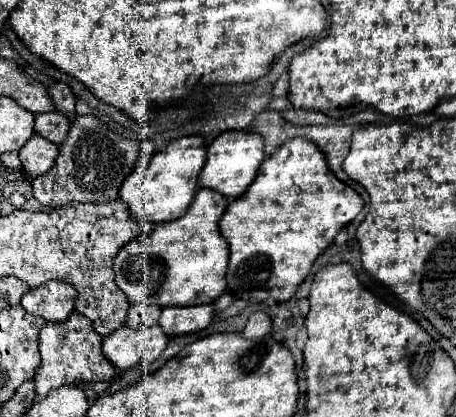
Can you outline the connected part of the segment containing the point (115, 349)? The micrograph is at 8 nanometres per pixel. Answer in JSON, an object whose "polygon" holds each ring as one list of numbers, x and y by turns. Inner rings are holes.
{"polygon":[[158,325,152,329,128,329,120,327,112,337,102,339,102,355,124,373,140,363,152,363,166,349,168,337]]}

